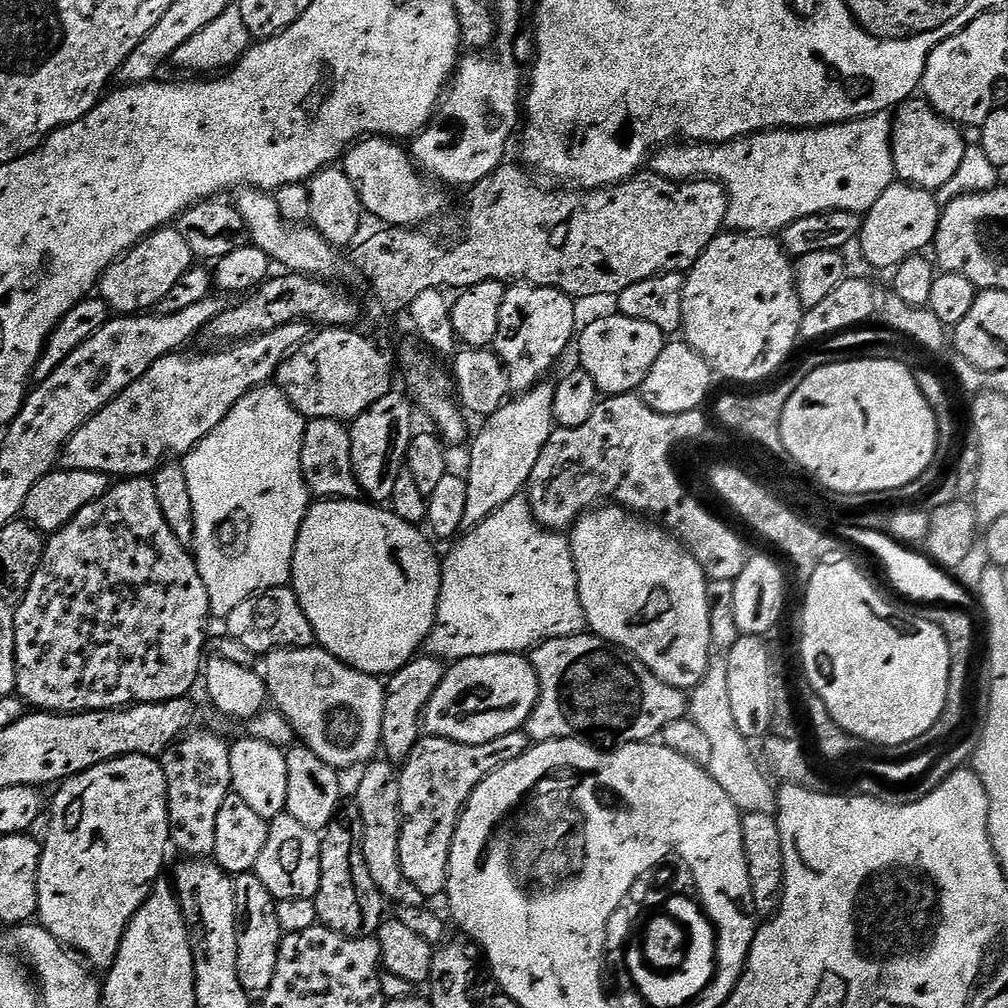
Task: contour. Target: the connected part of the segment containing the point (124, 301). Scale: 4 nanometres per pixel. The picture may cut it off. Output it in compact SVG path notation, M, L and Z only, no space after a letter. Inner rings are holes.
M175 226L157 228L104 271L98 285L98 295L108 303L113 313L121 316L144 314L155 309L162 298L166 298L166 293L173 286L178 286L178 282L193 266L190 246L186 246Z

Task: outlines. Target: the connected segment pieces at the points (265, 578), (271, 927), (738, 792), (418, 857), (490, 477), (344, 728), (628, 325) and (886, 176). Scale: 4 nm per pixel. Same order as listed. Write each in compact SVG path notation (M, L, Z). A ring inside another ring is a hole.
M275 386L256 388L250 394L246 394L246 398L242 398L238 406L234 406L234 410L230 410L230 414L226 414L226 418L222 418L222 422L218 422L218 426L214 426L210 434L206 434L206 438L202 438L197 448L191 448L188 455L183 457L184 473L190 486L190 502L194 502L194 530L196 531L194 555L198 574L202 574L202 582L206 582L206 594L210 594L210 610L213 617L227 618L230 610L246 602L246 598L271 588L286 588L291 585L294 546L298 542L298 530L310 507L310 493L304 481L300 461L305 423L305 417L301 416L300 411L284 397L284 391L281 388Z
M255 871L244 872L235 877L234 902L236 903L236 937L238 938L238 982L242 982L242 990L251 996L253 1001L263 1001L266 990L270 990L270 982L274 982L274 966L278 966L278 950L282 933L278 926L278 914L276 913L276 901L262 886L262 878L258 878Z
M714 654L708 662L706 674L702 682L691 691L689 697L689 719L692 719L701 731L705 732L710 743L710 762L706 765L718 786L725 790L737 809L748 815L750 813L775 815L776 793L768 782L769 777L763 772L761 765L754 762L749 741L738 729L731 709L729 690L729 666L727 659Z
M523 732L502 734L502 738L494 738L494 742L481 744L463 744L447 740L441 736L421 735L414 750L403 761L400 773L400 837L398 838L398 858L402 862L402 874L414 882L417 890L422 890L425 898L432 898L445 891L448 886L448 867L450 866L450 842L454 842L454 830L460 821L466 802L474 790L494 770L498 770L506 762L521 756L530 747L528 735Z
M541 382L528 391L519 393L487 417L481 423L484 425L481 426L480 433L471 437L472 453L468 456L468 472L466 471L468 485L465 529L478 526L486 518L490 518L490 514L494 514L498 506L506 506L506 502L527 489L530 474L534 474L534 465L542 455L542 446L546 446L556 424L555 389L555 383Z
M319 646L280 648L278 651L269 652L267 656L263 657L262 664L264 664L264 668L262 667L264 685L268 687L268 694L275 711L281 712L286 718L286 722L290 722L290 726L297 734L299 743L303 747L314 750L314 754L318 754L318 758L322 758L322 762L326 762L331 768L337 770L356 767L359 769L361 766L367 765L381 751L380 735L382 734L382 710L384 709L384 684L377 677L354 670L349 664L343 664L341 660L334 658L326 649Z
M619 314L613 316L600 316L592 320L588 325L581 327L578 332L578 344L580 340L580 364L579 367L590 378L594 378L596 389L605 397L626 396L635 393L641 382L650 374L650 366L658 362L658 354L662 354L666 343L666 333L658 330L651 322L638 322L638 318L626 318Z
M879 112L873 116L863 116L857 120L847 120L844 124L828 124L825 128L777 128L770 132L753 132L750 136L743 136L741 140L731 140L725 144L698 144L695 142L672 142L661 147L651 157L651 171L657 172L662 178L677 182L688 182L693 178L711 178L720 181L728 192L727 227L733 232L751 232L753 234L776 234L781 228L790 226L790 222L798 222L798 218L806 218L810 214L823 212L868 212L882 194L897 179L892 157L892 116L886 112Z

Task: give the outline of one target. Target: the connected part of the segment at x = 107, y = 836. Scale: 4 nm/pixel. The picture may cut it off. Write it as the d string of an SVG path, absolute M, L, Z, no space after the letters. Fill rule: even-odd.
M119 756L113 760L102 762L85 772L63 781L55 789L56 797L50 800L50 812L52 817L48 820L48 833L42 836L40 849L40 865L38 866L38 906L36 916L38 923L42 925L58 942L69 950L75 950L93 969L107 970L116 961L116 955L120 949L122 938L126 934L126 926L138 914L138 910L146 902L148 895L152 893L154 885L161 879L160 871L164 868L164 855L170 852L170 818L168 817L168 787L166 786L166 774L163 763L155 756Z

